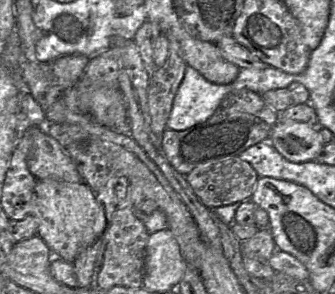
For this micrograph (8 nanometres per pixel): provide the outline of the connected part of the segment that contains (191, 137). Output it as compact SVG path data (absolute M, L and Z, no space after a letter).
M249 89L236 90L223 99L214 114L205 122L182 131L166 129L161 136L160 145L171 166L187 176L202 165L238 157L249 147L269 141L280 117L280 113L273 110L261 94Z

